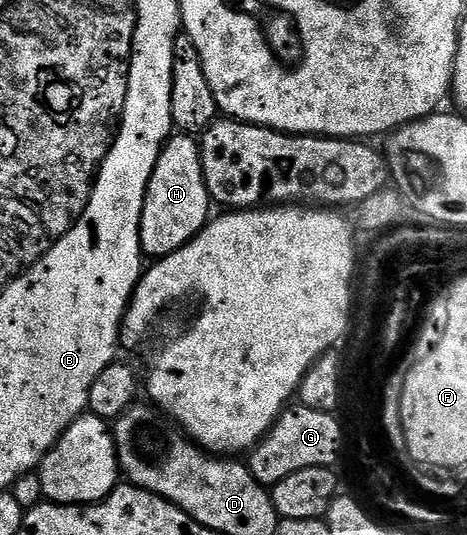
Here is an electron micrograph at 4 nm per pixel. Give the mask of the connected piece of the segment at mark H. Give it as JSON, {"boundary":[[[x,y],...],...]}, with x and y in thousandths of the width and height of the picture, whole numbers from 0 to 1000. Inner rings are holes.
{"boundary":[[[375,249],[349,271],[349,284],[340,290],[336,308],[319,331],[319,346],[306,378],[306,396],[302,398],[298,441],[302,443],[308,479],[347,480],[388,465],[413,443],[422,443],[454,407],[452,387],[456,389],[456,374],[439,346],[439,323],[430,308],[426,269],[428,262],[420,254]]]}

